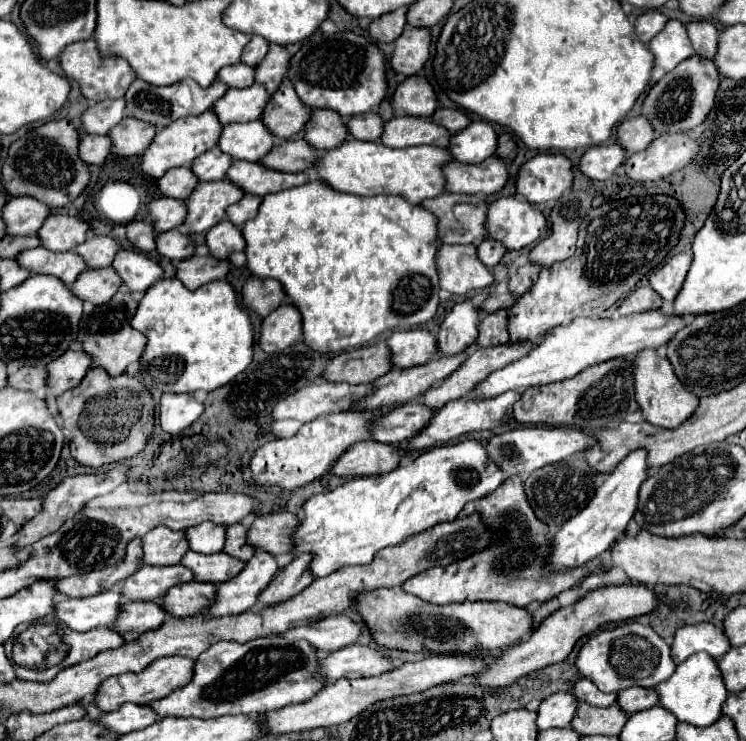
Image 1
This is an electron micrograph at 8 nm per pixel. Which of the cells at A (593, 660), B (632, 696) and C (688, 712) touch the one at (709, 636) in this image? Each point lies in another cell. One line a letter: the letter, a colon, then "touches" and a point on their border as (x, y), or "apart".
A: touches (671, 656)
B: apart
C: touches (694, 654)

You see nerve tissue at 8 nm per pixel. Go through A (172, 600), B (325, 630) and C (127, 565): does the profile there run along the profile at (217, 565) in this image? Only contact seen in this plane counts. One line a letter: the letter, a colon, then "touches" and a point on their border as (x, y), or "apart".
A: touches (203, 581)
B: apart
C: apart

